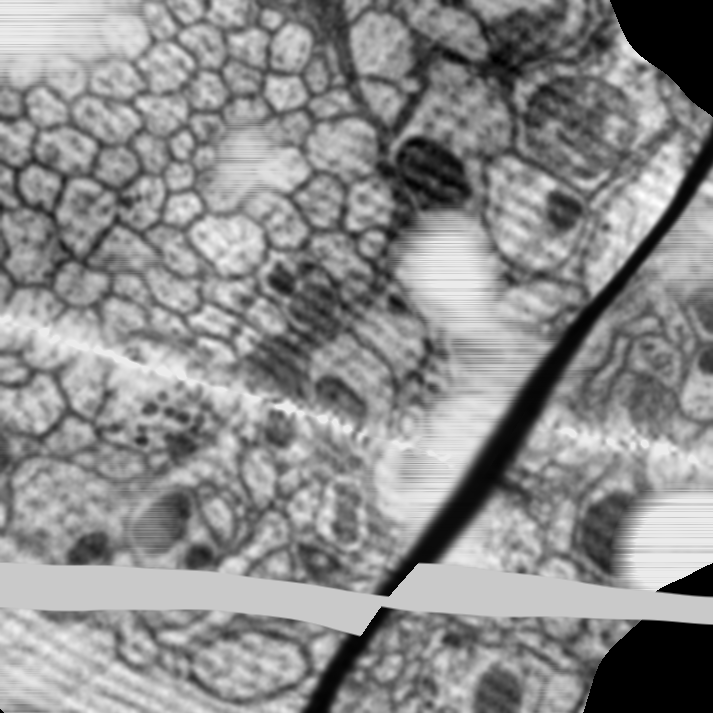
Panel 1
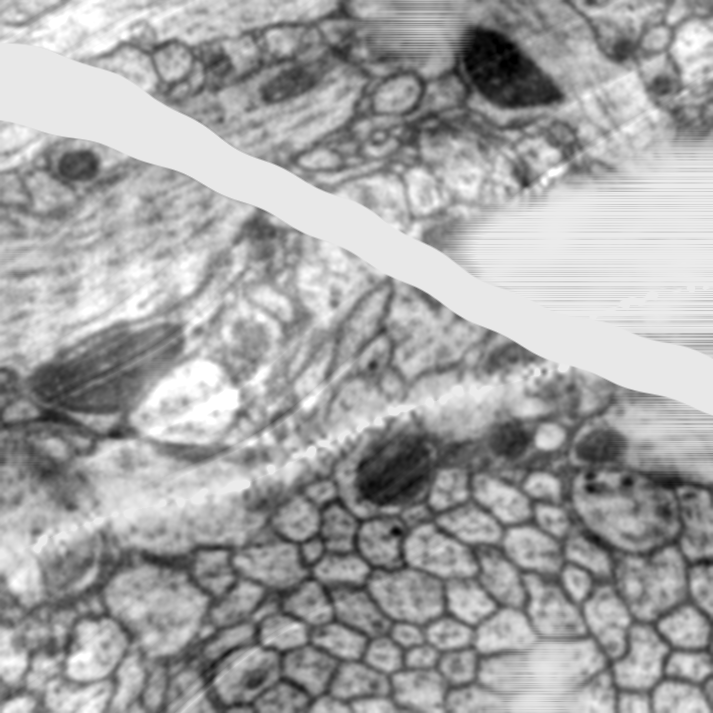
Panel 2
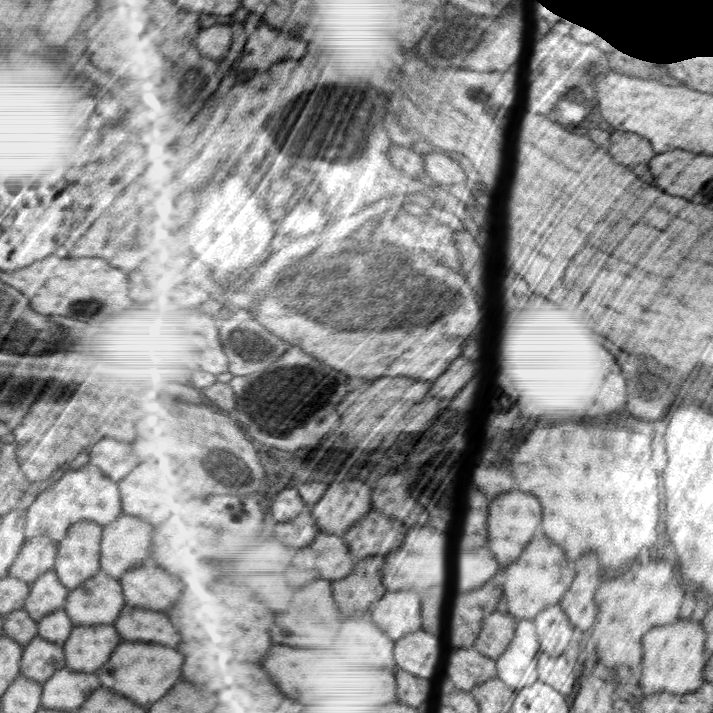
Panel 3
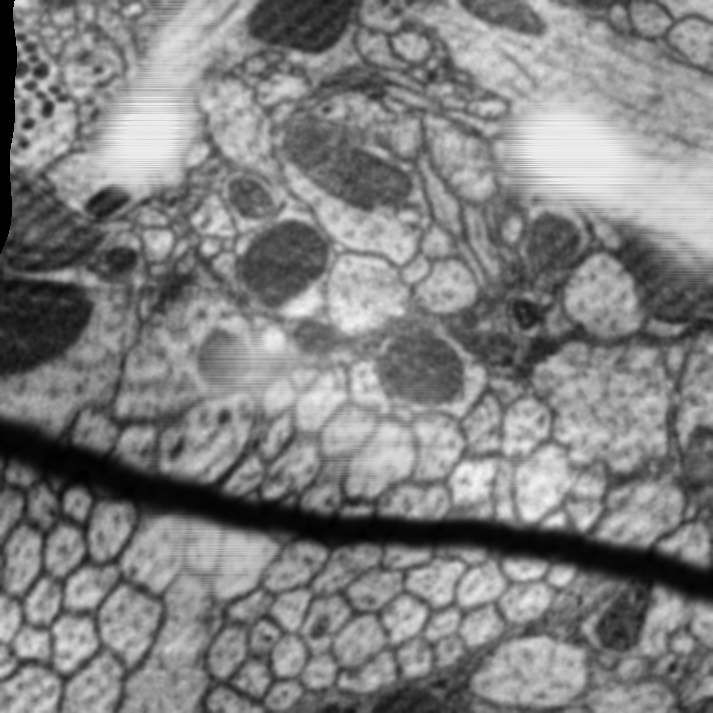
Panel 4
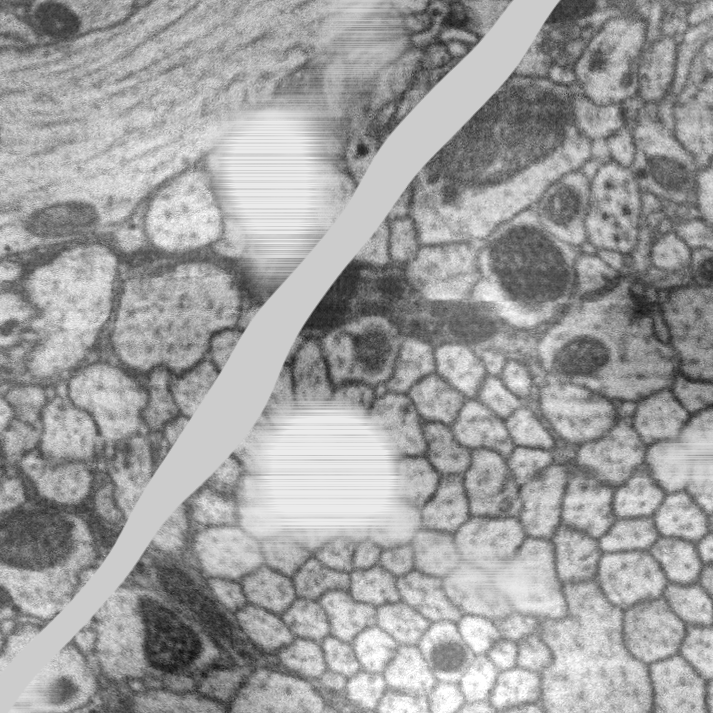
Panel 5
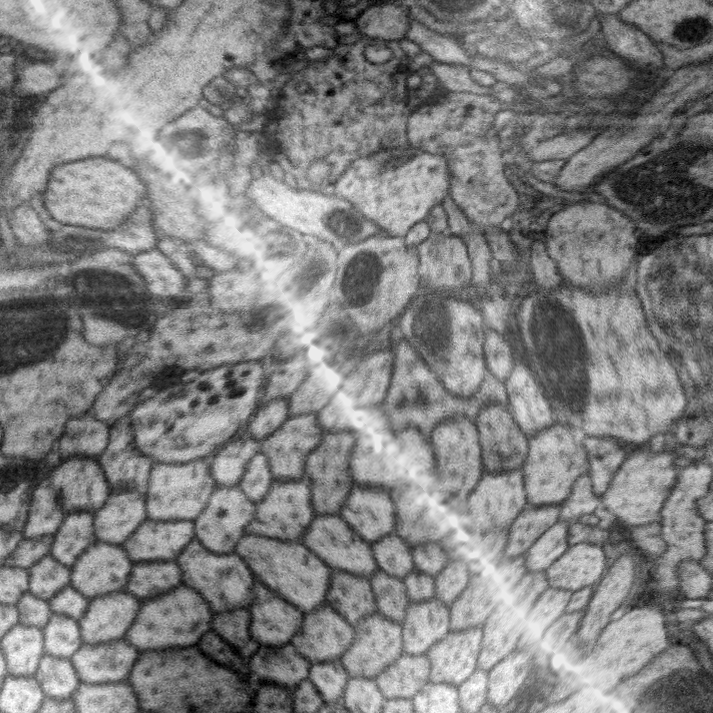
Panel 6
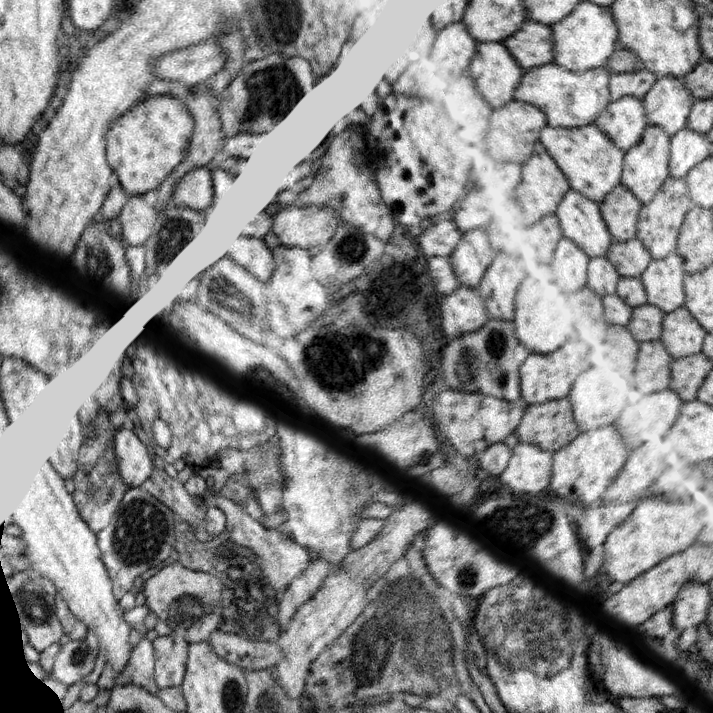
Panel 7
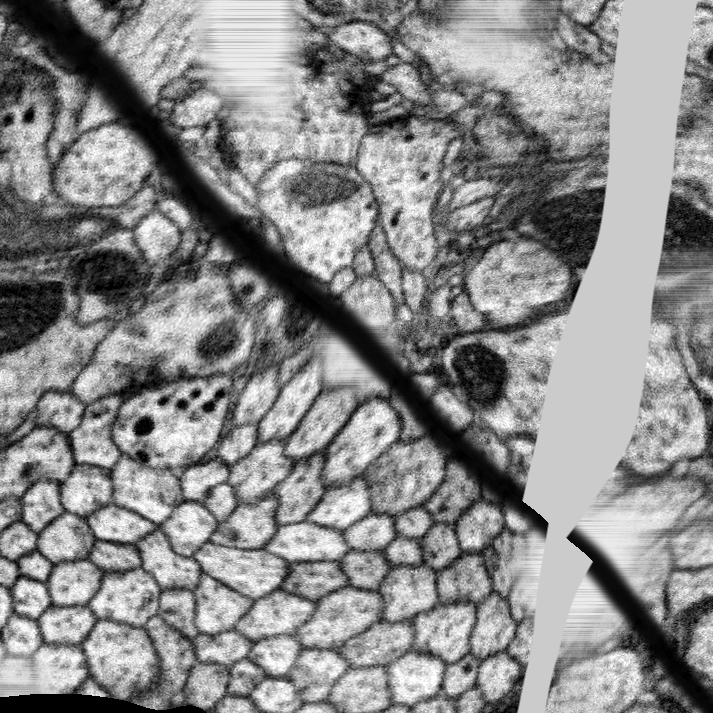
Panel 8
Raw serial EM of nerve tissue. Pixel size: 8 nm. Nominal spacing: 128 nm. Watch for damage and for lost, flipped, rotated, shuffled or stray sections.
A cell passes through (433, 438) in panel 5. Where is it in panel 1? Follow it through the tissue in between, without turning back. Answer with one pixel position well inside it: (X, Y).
(176, 256)

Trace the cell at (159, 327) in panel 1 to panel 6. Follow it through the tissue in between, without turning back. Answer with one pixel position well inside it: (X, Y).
(266, 420)

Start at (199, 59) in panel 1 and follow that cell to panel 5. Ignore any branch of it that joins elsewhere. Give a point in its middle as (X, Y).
(306, 619)

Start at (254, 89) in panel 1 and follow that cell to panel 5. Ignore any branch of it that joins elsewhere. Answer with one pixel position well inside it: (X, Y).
(284, 555)

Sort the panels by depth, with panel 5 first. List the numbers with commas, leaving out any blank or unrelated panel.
5, 3, 4, 2, 8, 6, 7, 1

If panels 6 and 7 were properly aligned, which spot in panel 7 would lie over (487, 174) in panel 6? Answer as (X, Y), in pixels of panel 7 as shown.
(349, 478)

